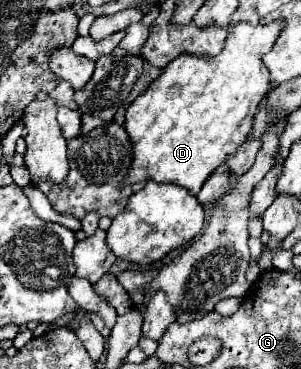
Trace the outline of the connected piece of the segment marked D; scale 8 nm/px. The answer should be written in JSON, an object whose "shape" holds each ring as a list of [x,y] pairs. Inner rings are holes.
{"shape":[[[238,23],[232,29],[228,29],[228,39],[220,55],[198,57],[186,53],[176,57],[150,85],[150,89],[140,97],[140,101],[132,103],[126,109],[124,129],[132,141],[132,165],[122,185],[132,185],[138,181],[176,183],[186,187],[192,195],[196,195],[202,189],[204,181],[220,165],[224,165],[224,161],[230,155],[236,153],[238,145],[242,145],[246,135],[250,133],[252,119],[258,113],[260,103],[266,99],[270,85],[268,69],[264,67],[262,57],[272,49],[278,33],[280,27],[276,23]]]}

